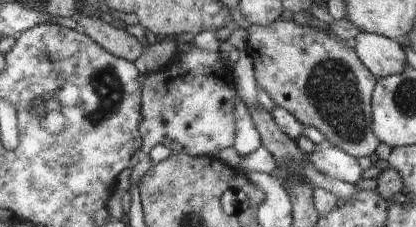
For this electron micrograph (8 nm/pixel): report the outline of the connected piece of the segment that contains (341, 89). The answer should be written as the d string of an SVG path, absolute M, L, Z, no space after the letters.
M280 17L267 25L250 24L247 46L254 65L256 84L274 102L276 106L285 108L304 126L313 126L325 135L326 145L342 149L355 159L374 155L379 139L372 130L372 93L377 78L361 63L355 53L355 40L342 40L332 33L330 36L323 29L316 30L309 25L301 25L293 20Z

